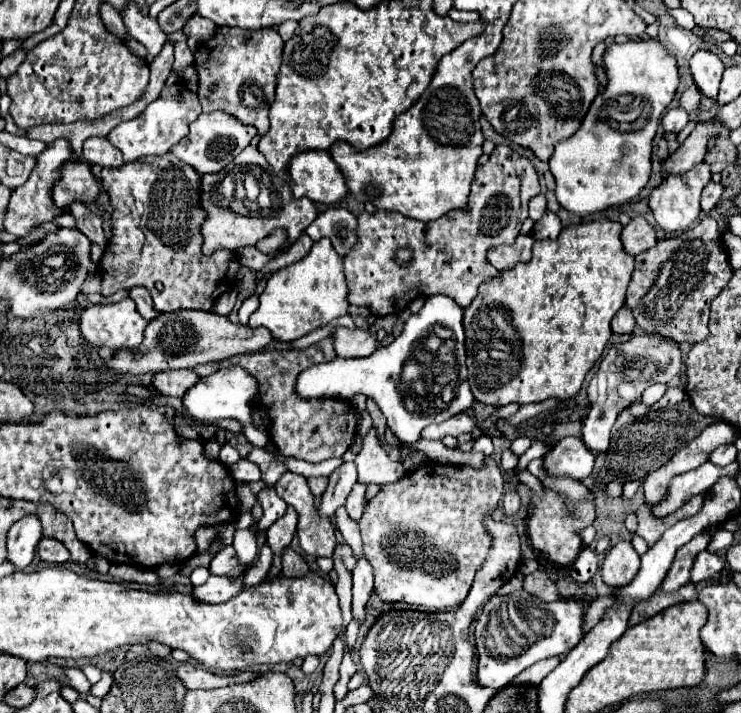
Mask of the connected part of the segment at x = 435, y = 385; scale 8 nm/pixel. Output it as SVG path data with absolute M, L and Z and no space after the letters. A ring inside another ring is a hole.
M429 296L425 306L413 314L405 326L403 332L389 344L379 346L373 356L365 358L333 358L333 362L315 364L307 370L303 370L297 378L297 396L299 398L351 398L353 394L365 394L367 398L375 400L375 404L381 408L381 412L387 418L387 426L393 430L393 434L405 442L415 444L419 440L419 432L435 422L443 422L445 418L451 418L455 414L461 414L471 408L475 402L469 386L469 370L467 370L467 354L465 354L465 332L463 332L463 310L451 300L443 296Z

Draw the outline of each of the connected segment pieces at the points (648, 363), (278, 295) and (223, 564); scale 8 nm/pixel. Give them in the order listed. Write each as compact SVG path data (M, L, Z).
M635 336L629 342L613 344L607 356L601 360L599 370L595 372L587 388L591 410L587 420L583 422L585 444L595 452L605 452L609 446L609 432L619 412L637 402L649 384L655 382L667 384L675 374L679 374L679 370L681 370L681 350L673 340L657 336Z
M321 238L313 244L311 252L277 272L267 280L265 292L259 296L261 304L255 314L251 314L249 326L265 326L271 330L273 338L279 342L291 342L303 338L305 334L327 326L331 320L349 314L349 288L343 272L343 258L333 250L329 238Z
M225 546L215 554L215 558L213 558L213 574L217 574L217 576L225 574L225 576L233 576L235 578L237 574L241 574L241 570L245 572L247 566L239 564L233 546Z

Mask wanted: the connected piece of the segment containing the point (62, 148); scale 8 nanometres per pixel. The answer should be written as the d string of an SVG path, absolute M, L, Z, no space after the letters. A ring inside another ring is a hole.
M65 140L51 142L47 146L47 150L37 156L37 166L35 166L33 174L29 176L29 180L25 182L25 186L13 190L13 194L11 194L11 200L9 200L9 206L7 206L7 214L5 214L5 222L3 222L3 226L5 226L5 230L9 234L15 234L17 238L21 238L33 226L37 226L41 222L49 222L49 220L53 220L53 216L63 212L51 200L51 186L53 186L53 182L59 176L59 166L69 162L69 160L71 160L71 146Z

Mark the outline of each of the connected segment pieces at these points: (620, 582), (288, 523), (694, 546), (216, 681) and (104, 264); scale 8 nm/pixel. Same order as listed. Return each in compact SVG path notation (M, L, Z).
M617 542L607 550L605 560L601 564L601 578L607 586L619 588L633 580L639 570L639 554L631 546L631 542Z
M287 510L285 516L277 518L269 530L267 530L267 542L273 550L273 566L267 574L267 578L273 578L273 576L279 576L281 572L281 554L283 554L283 548L289 546L291 538L295 536L295 530L297 530L297 512L295 510Z
M703 532L703 534L697 534L691 542L687 542L685 546L681 546L677 550L673 566L671 566L669 574L665 576L665 580L661 584L661 590L675 592L675 590L679 590L681 586L685 586L689 582L689 572L691 572L693 560L701 550L707 548L709 540L711 540L711 536L707 532Z
M185 662L179 666L177 676L181 678L183 686L187 686L187 690L209 690L209 688L221 688L221 686L229 686L229 684L237 684L237 682L249 682L251 678L255 678L255 672L239 672L239 674L231 674L231 676L221 676L221 674L213 674L201 666L193 666L191 662Z
M173 152L163 156L139 158L139 162L129 162L119 168L103 168L101 184L109 194L113 214L111 214L111 240L107 252L99 262L103 290L109 296L121 288L145 286L151 292L153 306L159 312L175 312L181 308L191 310L211 310L215 300L235 288L239 262L233 260L211 260L201 254L201 222L205 212L199 206L199 174L193 166L181 162Z

